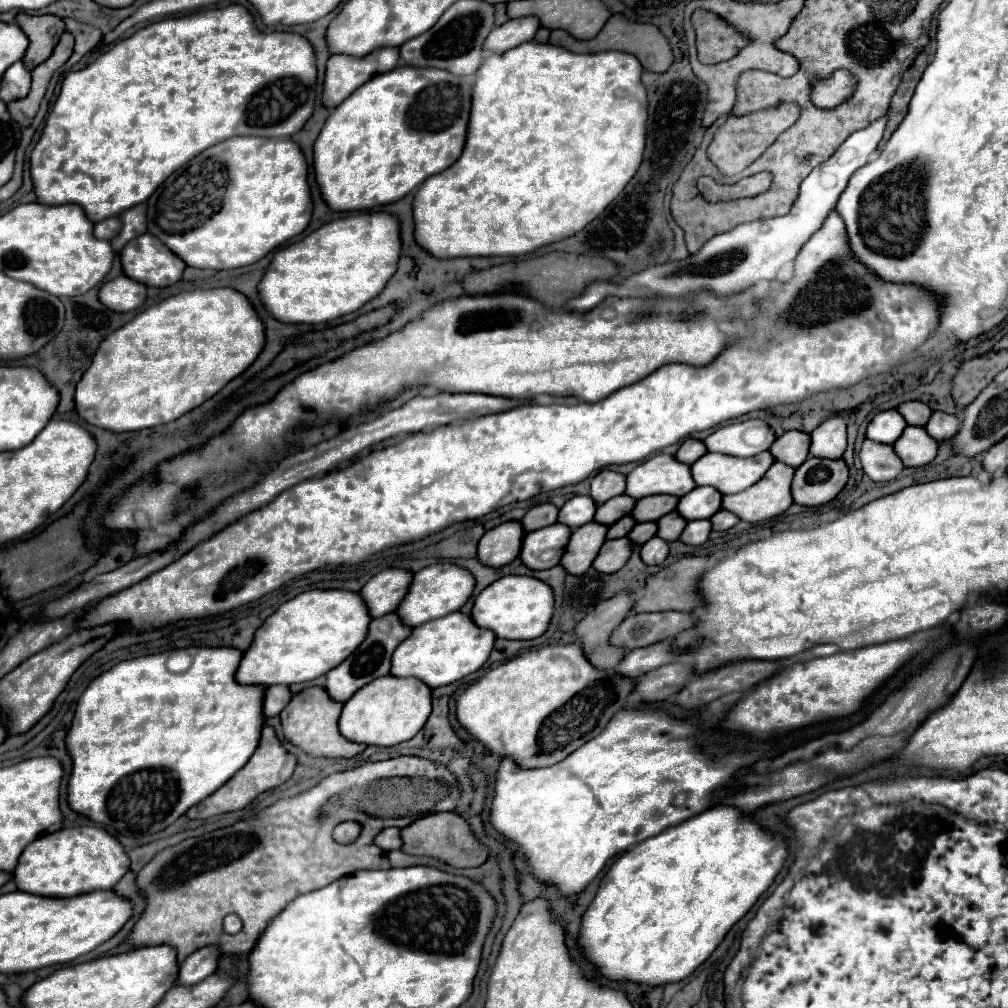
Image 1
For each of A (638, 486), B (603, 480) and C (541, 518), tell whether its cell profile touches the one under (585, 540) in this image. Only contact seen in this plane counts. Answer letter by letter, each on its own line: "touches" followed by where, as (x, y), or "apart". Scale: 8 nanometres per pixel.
A: apart
B: apart
C: apart

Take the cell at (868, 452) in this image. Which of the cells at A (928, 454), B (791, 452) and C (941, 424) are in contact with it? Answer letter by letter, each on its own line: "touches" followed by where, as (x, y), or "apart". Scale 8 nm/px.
A: touches (898, 456)
B: apart
C: apart

